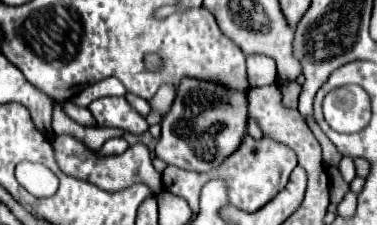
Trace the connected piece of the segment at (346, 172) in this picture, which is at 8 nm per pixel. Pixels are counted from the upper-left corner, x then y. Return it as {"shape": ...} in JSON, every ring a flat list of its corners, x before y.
{"shape":[[342,158,342,162,340,162,338,168,340,168,340,172,342,172,342,176,344,176,346,182,352,182,356,178,356,166,354,166,352,158]]}

